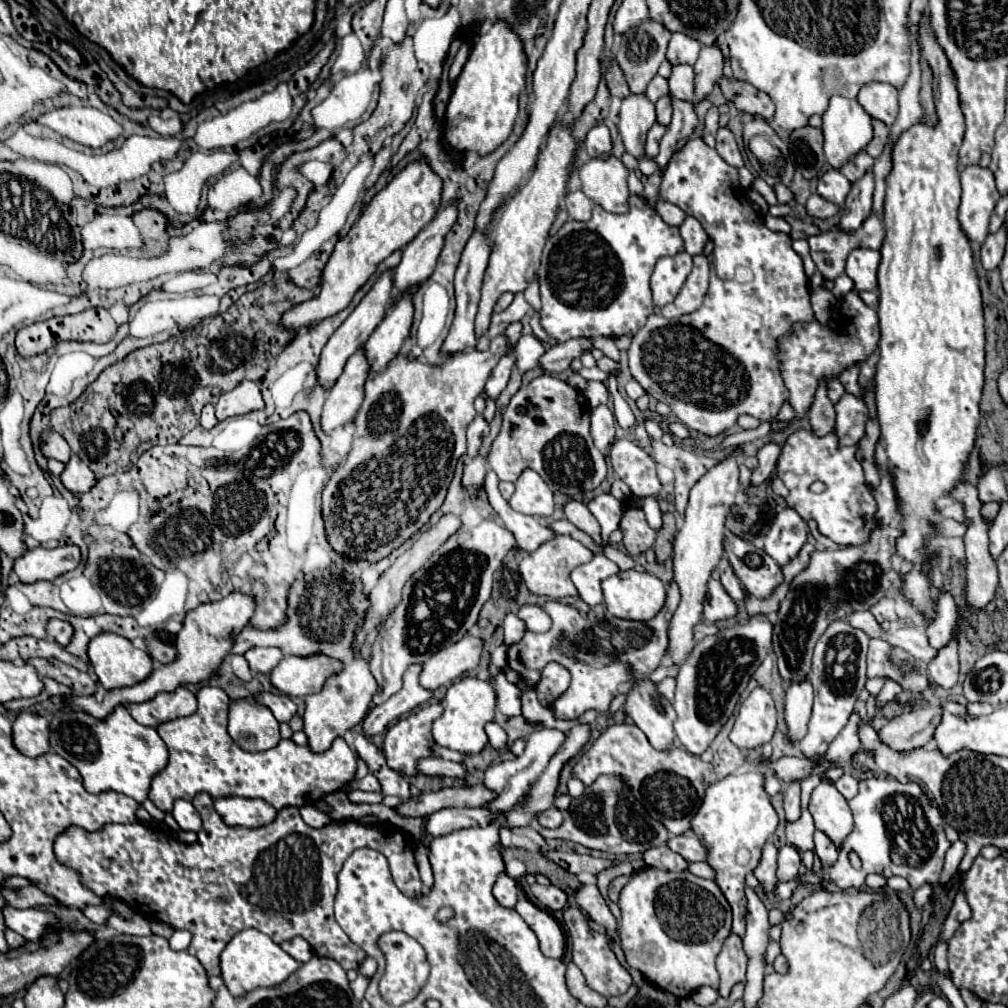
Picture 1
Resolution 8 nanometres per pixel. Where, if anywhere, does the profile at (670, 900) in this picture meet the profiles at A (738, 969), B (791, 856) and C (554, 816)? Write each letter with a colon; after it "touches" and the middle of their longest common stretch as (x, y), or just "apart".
A: touches (715, 962)
B: apart
C: apart

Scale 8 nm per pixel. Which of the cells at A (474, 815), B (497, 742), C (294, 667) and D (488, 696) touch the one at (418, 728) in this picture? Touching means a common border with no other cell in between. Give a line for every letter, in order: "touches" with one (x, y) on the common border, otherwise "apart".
A: apart
B: apart
C: apart
D: touches (432, 722)

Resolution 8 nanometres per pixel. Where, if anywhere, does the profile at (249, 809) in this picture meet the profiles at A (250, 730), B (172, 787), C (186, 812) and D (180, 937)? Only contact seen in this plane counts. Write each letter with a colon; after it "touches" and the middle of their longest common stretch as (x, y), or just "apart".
A: apart
B: touches (251, 798)
C: apart
D: apart

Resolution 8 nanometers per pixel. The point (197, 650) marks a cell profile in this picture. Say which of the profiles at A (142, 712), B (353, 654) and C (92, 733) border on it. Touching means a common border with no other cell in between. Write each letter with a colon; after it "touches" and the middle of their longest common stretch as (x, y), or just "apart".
A: touches (155, 695)
B: touches (236, 638)
C: touches (95, 717)

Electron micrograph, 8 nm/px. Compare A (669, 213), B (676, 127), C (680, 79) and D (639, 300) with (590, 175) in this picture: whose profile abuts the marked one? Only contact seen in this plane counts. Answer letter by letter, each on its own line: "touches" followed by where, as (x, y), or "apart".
A: apart
B: apart
C: apart
D: touches (611, 211)

